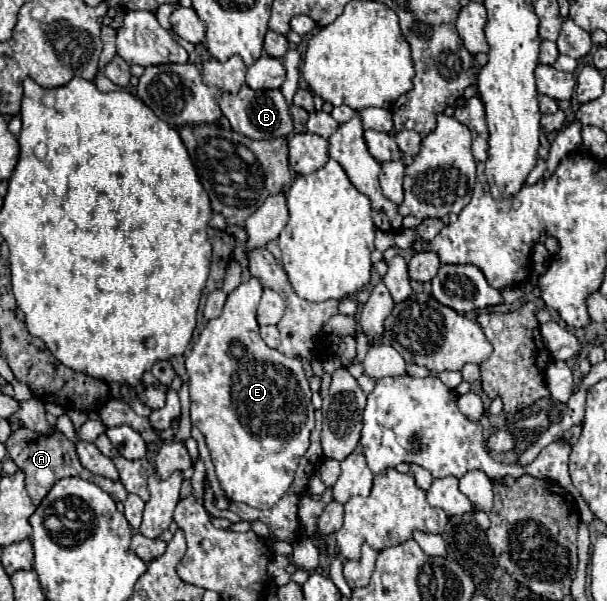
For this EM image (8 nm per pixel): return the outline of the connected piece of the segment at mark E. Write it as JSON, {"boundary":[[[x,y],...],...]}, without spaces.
{"boundary":[[[250,278],[250,282],[240,284],[228,294],[222,314],[208,322],[198,342],[192,346],[192,354],[186,358],[186,372],[190,376],[190,420],[204,434],[216,466],[220,488],[232,502],[244,502],[248,506],[268,510],[290,488],[298,460],[310,446],[310,432],[314,430],[314,406],[302,362],[296,358],[286,358],[282,352],[268,348],[260,338],[256,322],[256,306],[260,296],[262,284],[256,278]]]}

